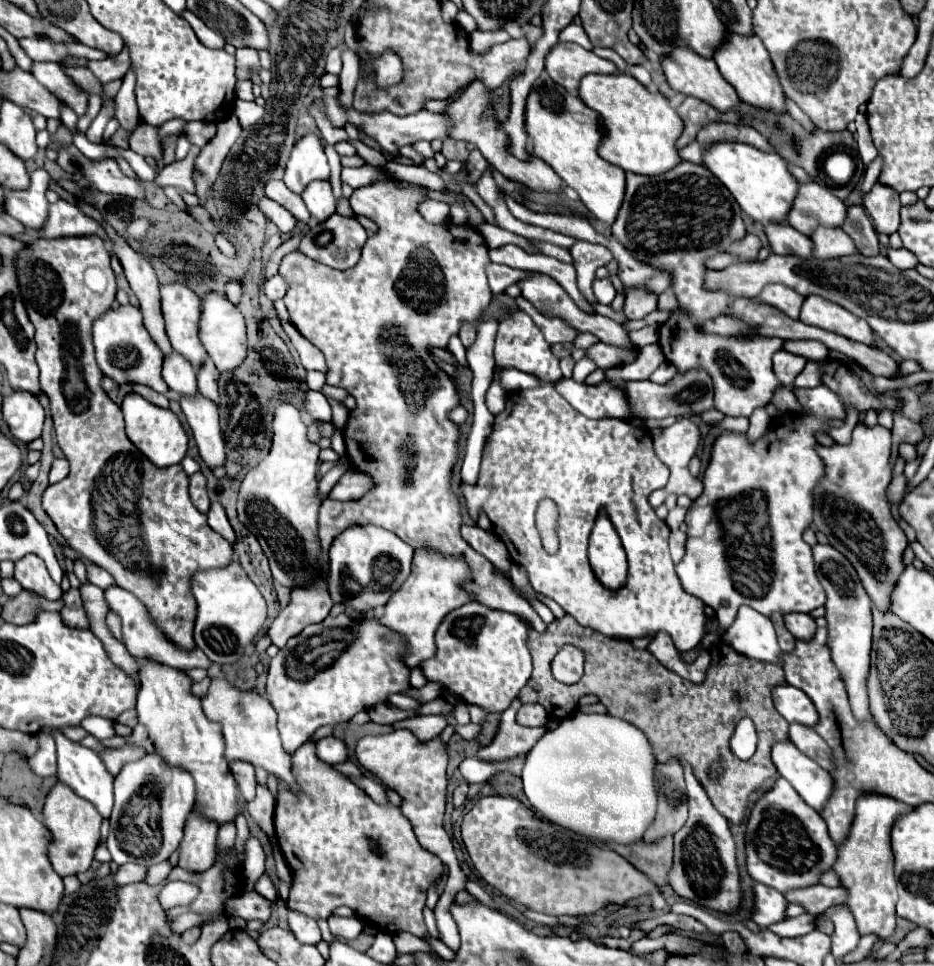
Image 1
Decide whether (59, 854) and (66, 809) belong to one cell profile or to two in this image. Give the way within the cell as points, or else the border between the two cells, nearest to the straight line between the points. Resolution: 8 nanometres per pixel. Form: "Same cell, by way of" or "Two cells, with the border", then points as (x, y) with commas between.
Same cell, by way of (67, 833)

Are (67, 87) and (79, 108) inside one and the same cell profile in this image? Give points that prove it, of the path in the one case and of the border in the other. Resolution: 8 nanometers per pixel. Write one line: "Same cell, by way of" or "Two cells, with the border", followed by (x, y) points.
Same cell, by way of (73, 99)

